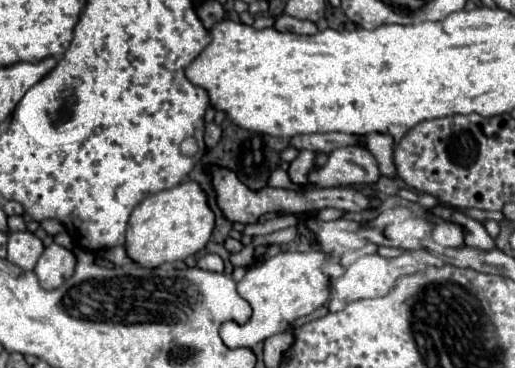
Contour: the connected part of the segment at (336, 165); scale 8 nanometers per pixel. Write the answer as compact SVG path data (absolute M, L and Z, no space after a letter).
M361 146L337 148L329 154L327 164L307 174L309 184L317 188L349 186L349 184L373 184L379 178L377 160Z

